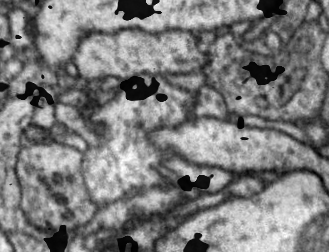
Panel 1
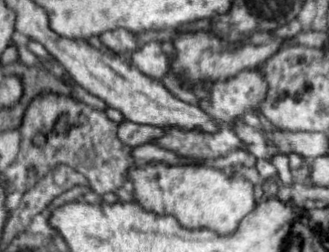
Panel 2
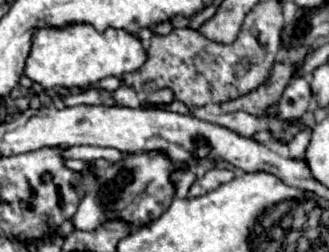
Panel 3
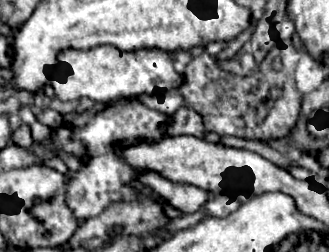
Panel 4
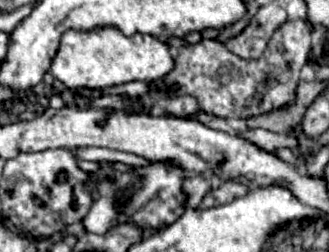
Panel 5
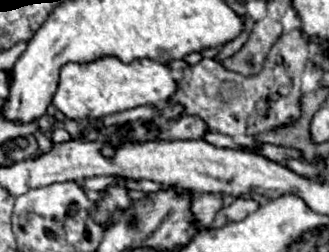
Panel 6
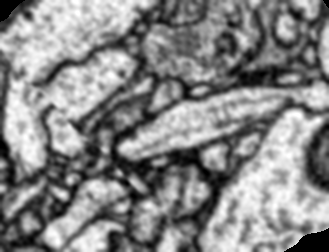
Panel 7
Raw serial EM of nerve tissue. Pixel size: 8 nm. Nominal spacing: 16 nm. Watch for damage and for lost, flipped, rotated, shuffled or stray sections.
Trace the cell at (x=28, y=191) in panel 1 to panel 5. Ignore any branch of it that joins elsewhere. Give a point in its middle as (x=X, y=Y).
(x=42, y=193)

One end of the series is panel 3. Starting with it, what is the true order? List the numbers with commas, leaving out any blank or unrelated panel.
3, 5, 6, 7, 2, 4, 1

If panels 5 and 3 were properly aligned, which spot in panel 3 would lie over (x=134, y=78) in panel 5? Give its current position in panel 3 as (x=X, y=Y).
(x=110, y=73)

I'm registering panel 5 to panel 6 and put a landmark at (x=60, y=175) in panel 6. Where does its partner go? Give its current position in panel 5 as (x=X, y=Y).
(x=52, y=142)

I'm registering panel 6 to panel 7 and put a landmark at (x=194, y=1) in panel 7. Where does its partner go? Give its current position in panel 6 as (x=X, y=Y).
(x=254, y=58)

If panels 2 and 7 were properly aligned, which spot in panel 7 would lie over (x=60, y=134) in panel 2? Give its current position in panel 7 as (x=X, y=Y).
(x=222, y=38)

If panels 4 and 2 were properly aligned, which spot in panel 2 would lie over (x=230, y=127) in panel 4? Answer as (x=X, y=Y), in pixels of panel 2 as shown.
(x=93, y=116)

